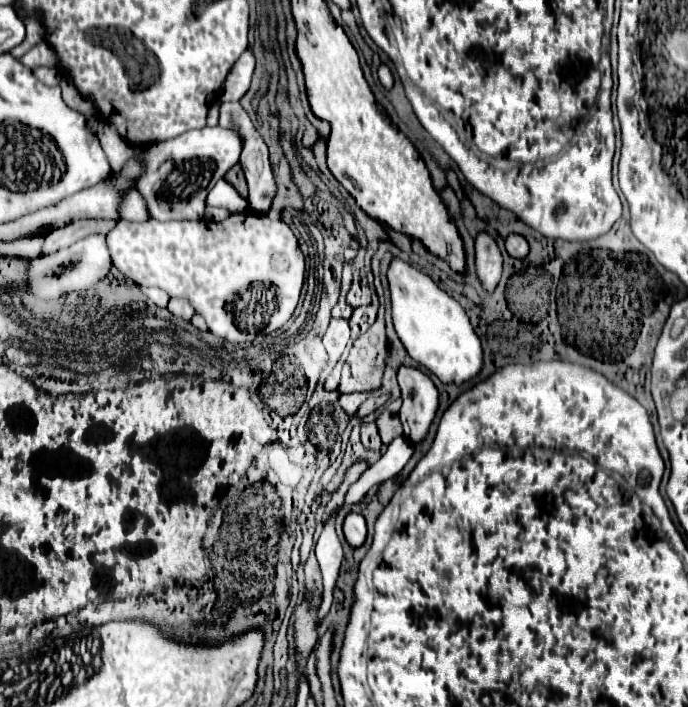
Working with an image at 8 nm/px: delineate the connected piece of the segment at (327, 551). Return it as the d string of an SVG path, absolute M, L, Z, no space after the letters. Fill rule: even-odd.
M335 515L329 519L329 523L325 525L317 545L315 545L315 553L317 553L317 561L319 561L319 567L321 567L321 575L323 575L323 603L319 607L319 617L317 617L317 627L321 625L321 621L325 619L329 607L331 607L331 601L333 601L333 587L335 587L335 581L337 581L337 575L339 575L339 565L341 565L341 559L343 559L343 551L341 551L341 543L335 535Z

